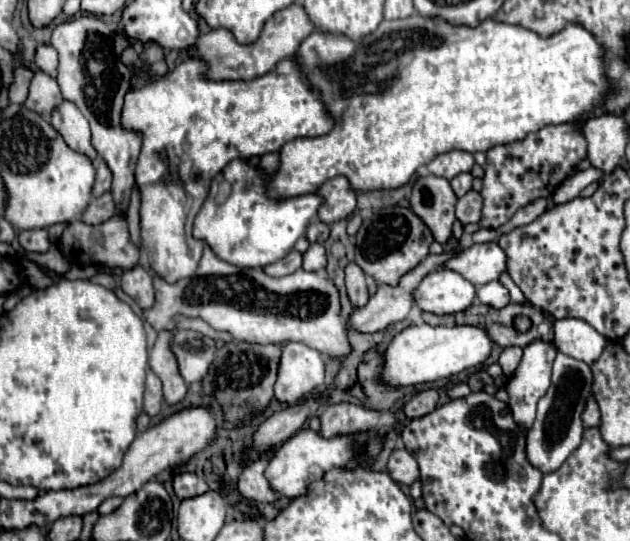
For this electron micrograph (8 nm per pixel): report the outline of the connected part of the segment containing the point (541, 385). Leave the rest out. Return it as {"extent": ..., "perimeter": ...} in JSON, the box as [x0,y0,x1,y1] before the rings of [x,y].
{"extent":[506,341,556,429],"perimeter":[[[532,341],[530,345],[524,347],[524,355],[522,355],[522,361],[516,369],[516,373],[508,379],[506,383],[506,391],[508,391],[508,407],[512,409],[512,415],[514,415],[514,421],[524,427],[524,429],[530,429],[532,423],[534,423],[534,415],[536,415],[536,403],[538,399],[542,399],[552,383],[552,363],[554,363],[554,357],[556,357],[556,347],[554,343],[544,343],[544,341]]]}

